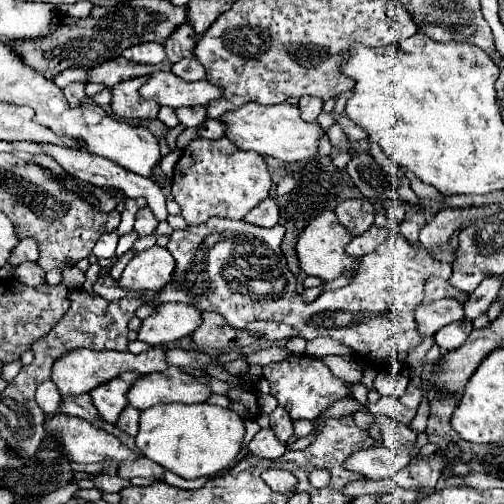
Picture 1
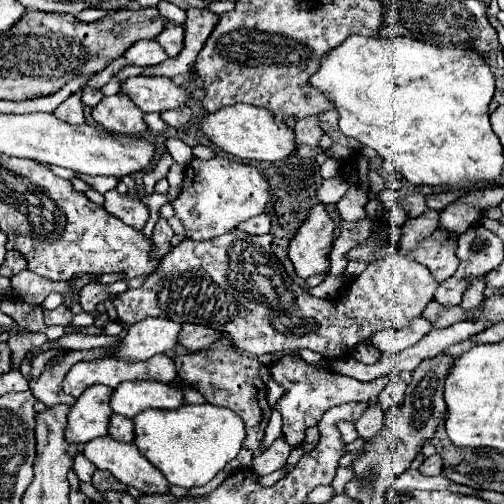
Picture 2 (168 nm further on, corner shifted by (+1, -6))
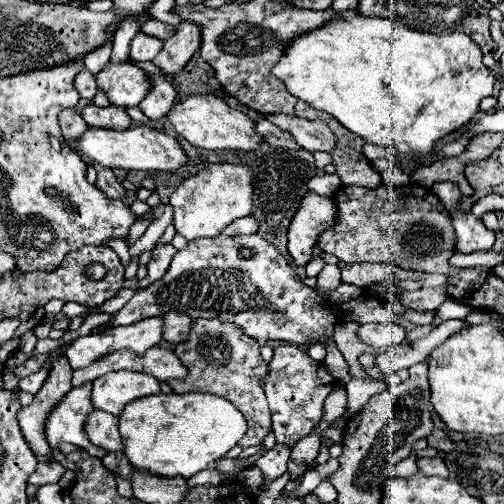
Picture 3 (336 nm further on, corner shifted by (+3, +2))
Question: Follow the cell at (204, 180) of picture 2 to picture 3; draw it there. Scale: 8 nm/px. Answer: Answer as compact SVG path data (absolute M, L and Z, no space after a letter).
M214 164L184 180L174 194L170 204L174 206L174 226L186 240L214 238L234 220L250 214L252 208L252 188L250 188L250 168L242 164Z

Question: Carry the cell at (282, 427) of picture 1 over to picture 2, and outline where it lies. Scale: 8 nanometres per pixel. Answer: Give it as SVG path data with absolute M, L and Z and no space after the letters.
M280 436L278 440L272 442L270 448L266 448L260 456L252 460L252 470L256 470L258 474L270 474L286 464L288 454L290 454L290 444L286 444L286 438Z

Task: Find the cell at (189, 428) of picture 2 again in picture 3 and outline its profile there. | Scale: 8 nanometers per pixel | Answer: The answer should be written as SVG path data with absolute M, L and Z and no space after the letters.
M152 394L138 398L120 412L118 430L124 454L134 468L152 476L190 478L232 450L246 434L244 416L214 394Z

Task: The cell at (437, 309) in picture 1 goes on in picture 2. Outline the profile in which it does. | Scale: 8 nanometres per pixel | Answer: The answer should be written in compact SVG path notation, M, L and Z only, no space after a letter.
M416 316L416 320L412 320L412 324L408 324L408 328L402 330L384 330L378 332L372 340L372 346L378 348L380 352L390 352L390 354L398 354L410 346L414 346L416 342L420 342L430 330L434 330L432 322L428 322L424 316Z

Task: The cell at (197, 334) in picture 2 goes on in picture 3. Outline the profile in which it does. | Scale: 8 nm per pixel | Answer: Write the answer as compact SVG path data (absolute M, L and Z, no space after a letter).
M166 312L162 316L164 320L164 340L172 342L172 344L180 344L182 340L186 340L188 332L190 332L190 324L192 318L190 316L182 316L176 312Z

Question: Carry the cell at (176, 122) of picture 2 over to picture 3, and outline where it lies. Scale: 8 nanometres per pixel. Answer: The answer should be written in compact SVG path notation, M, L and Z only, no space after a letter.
M150 74L150 90L138 106L150 120L160 120L172 108L174 100L176 100L176 90L166 80L166 76L164 74L156 74L156 76Z

